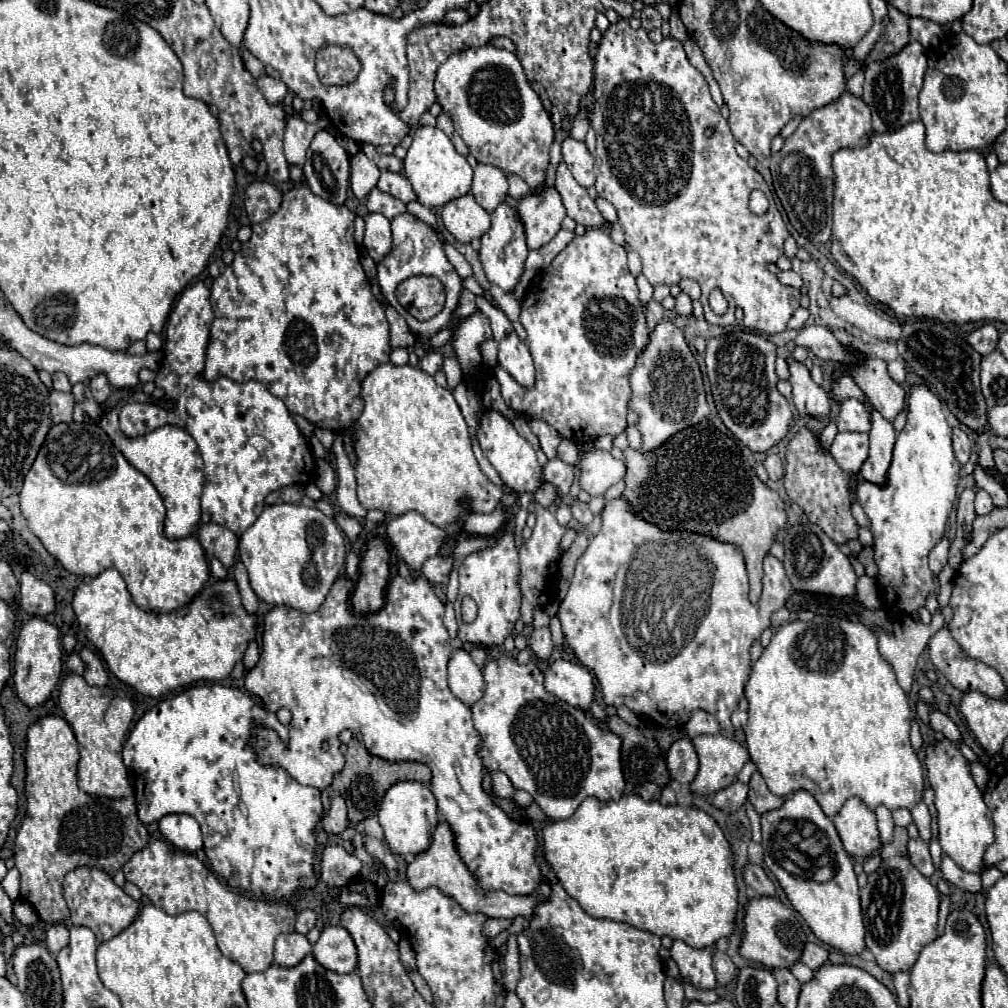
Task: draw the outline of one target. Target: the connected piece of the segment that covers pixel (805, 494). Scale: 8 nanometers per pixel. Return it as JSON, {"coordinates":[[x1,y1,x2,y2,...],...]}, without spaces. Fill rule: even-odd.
{"coordinates":[[801,429,787,447,787,469,785,469,785,489,791,501,795,501,811,523,819,525,835,543,845,543,847,539,857,539,859,525,851,515,851,489,849,473,839,469,829,451,819,453,819,439,809,431]]}

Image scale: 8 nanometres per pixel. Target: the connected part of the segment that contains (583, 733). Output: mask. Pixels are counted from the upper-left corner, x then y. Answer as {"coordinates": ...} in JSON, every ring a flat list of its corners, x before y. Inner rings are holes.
{"coordinates":[[499,657,499,659,495,659,495,661,491,661,491,663,487,663,487,665,483,667,483,677,485,677,485,685,487,685,485,695,483,695,483,699,479,699,479,701,471,707,471,711,473,711,475,729,477,729,477,731,481,733,481,737,483,737,483,745,481,745,481,751,479,751,479,753,481,753,483,765,485,765,489,771,503,771,503,773,507,773,509,779,513,781,515,789,529,791,529,793,533,795,535,803,537,803,537,805,545,811,545,815,547,815,549,819,553,819,553,821,569,819,569,817,575,813,575,809,581,805,581,801,583,801,585,797,597,797,597,799,601,799,601,801,611,801,611,799,613,799,613,801,619,801,619,799,621,799,623,787,625,787,625,779,623,779,621,759,619,759,621,739,619,739,617,735,613,735,611,731,603,731,603,729,599,727,599,723,595,723,585,711,575,709,575,707,563,703,561,699,555,699,551,693,547,693,545,687,543,687,543,673,541,673,541,669,539,669,535,663,519,665,519,663,517,663,515,659,511,659,511,657]]}

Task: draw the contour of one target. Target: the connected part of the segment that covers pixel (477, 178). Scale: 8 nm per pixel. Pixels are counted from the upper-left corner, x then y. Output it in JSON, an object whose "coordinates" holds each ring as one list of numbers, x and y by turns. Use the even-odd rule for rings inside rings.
{"coordinates":[[479,163,473,169,471,195,489,213,493,213,507,199,507,189,509,189,509,185,507,185,507,179,501,169,497,169,493,165,483,165,483,163]]}

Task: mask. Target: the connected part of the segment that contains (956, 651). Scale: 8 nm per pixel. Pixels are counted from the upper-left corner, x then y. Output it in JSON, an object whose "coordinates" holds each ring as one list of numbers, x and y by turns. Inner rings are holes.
{"coordinates":[[947,627,939,629,931,639,929,639,929,657,933,661,933,665,947,677,947,681,957,687,959,691,981,691,985,695,989,695,991,699,1005,699,1007,697,1007,687,1003,685,1001,675,987,667,985,663,979,663,977,659,971,659,969,655,963,655,963,649,955,643,955,639,951,637,951,633,947,631]]}

